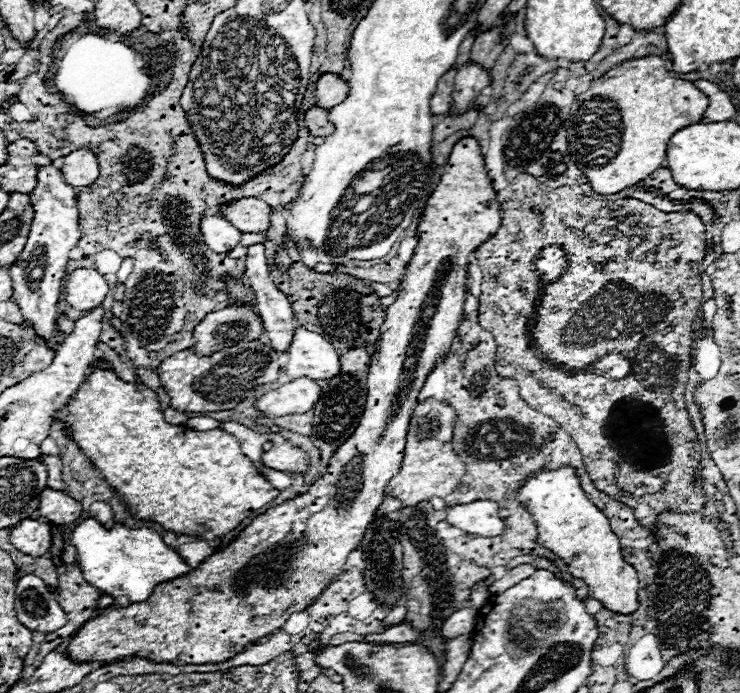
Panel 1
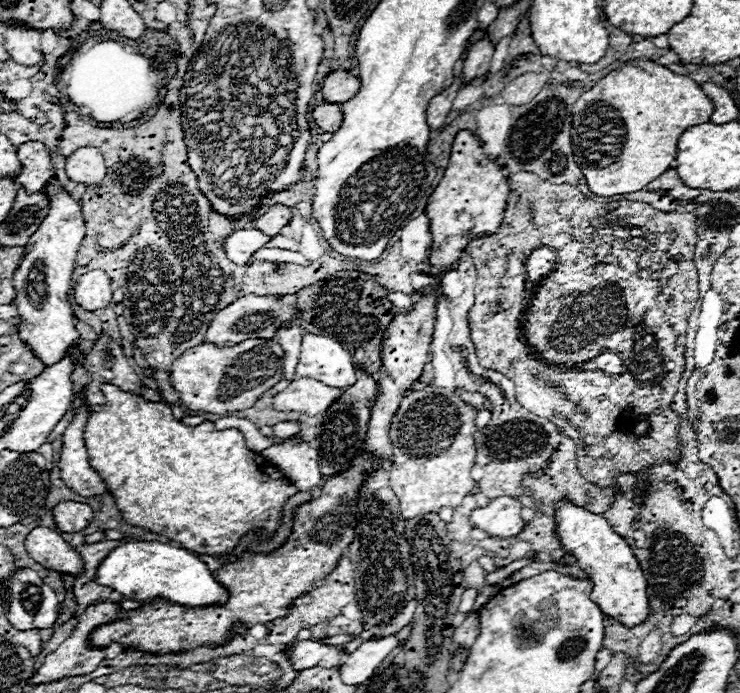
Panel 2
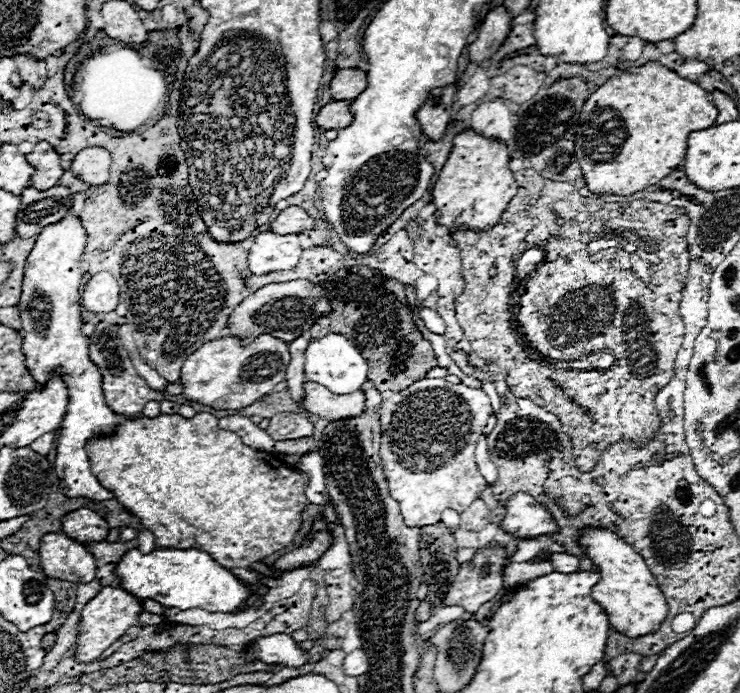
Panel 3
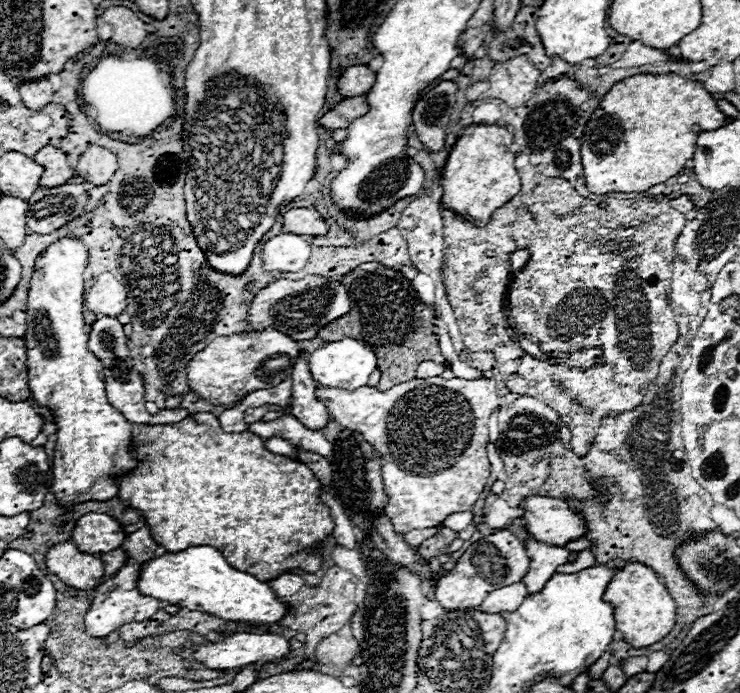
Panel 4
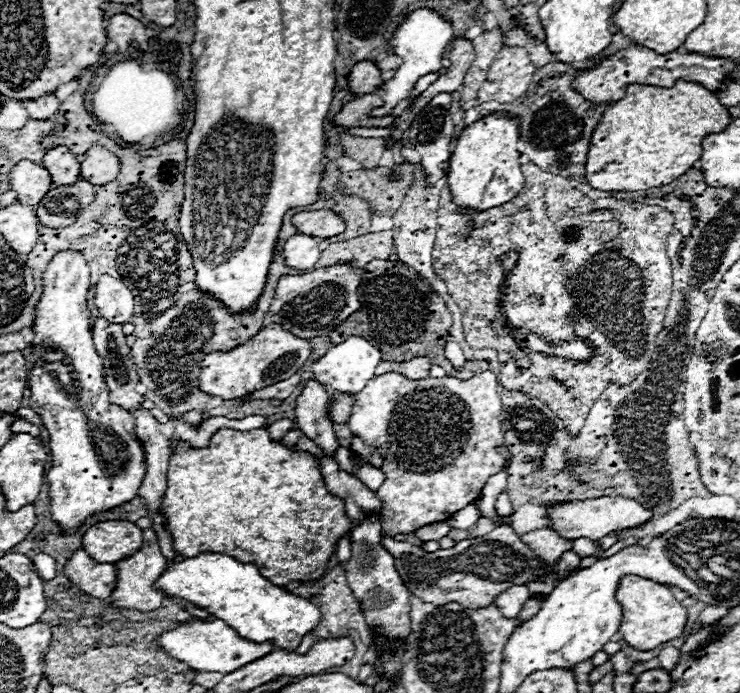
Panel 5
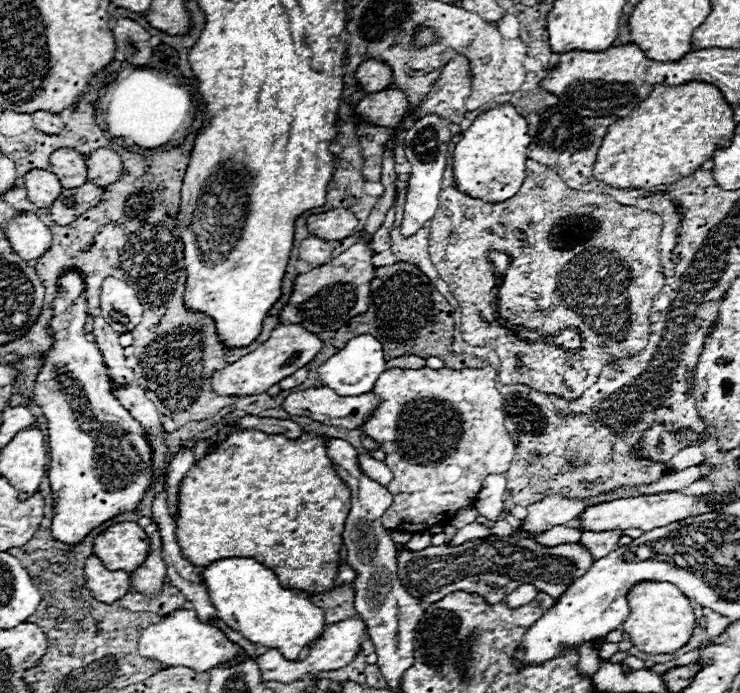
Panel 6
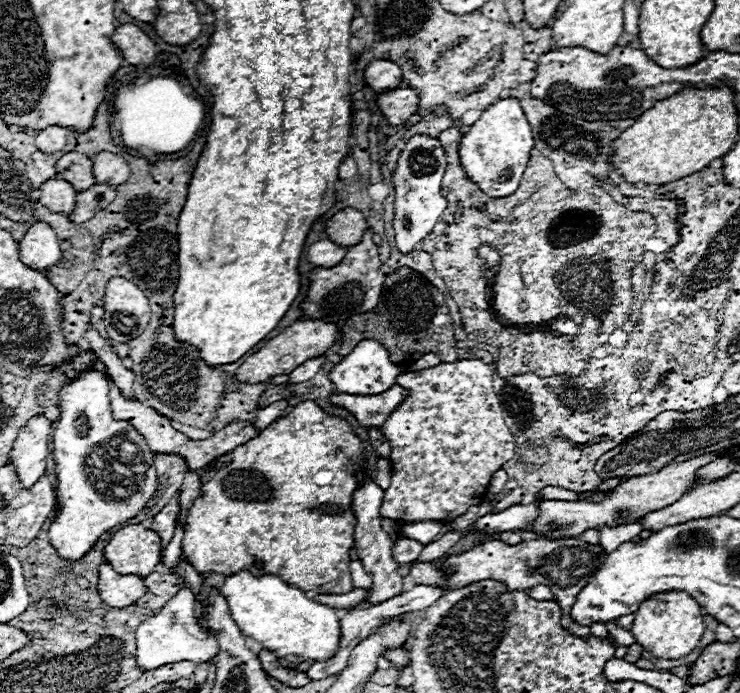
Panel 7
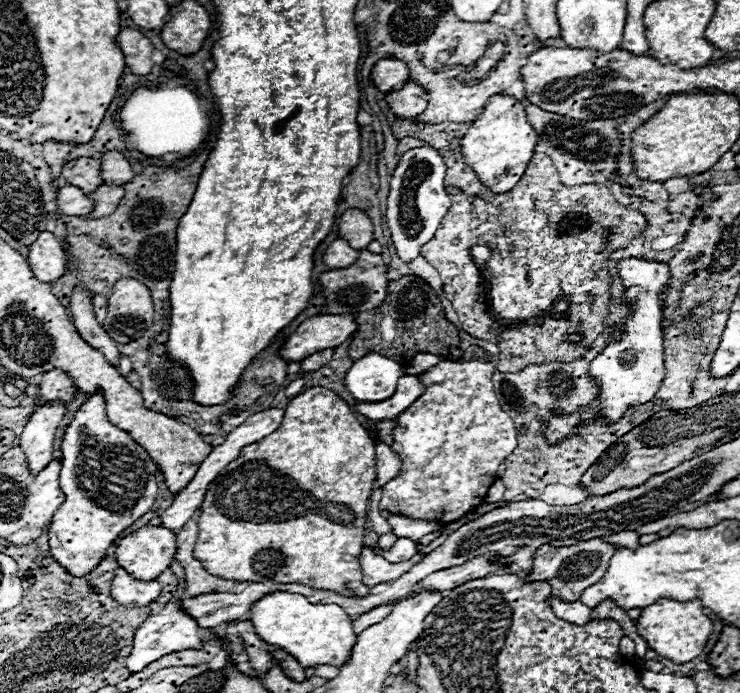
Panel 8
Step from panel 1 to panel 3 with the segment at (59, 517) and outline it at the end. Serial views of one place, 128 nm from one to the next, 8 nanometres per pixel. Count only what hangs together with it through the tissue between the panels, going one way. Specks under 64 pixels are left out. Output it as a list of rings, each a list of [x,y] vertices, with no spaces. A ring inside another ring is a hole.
[[[78,508],[64,516],[62,530],[68,538],[84,544],[84,542],[100,542],[108,536],[108,524],[102,516],[98,516],[94,510]]]

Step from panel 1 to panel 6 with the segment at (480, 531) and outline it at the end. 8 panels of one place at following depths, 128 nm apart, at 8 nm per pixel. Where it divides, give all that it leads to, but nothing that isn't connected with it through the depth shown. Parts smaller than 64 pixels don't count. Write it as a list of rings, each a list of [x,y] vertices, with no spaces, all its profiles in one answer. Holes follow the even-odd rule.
[[[656,494],[656,496],[636,496],[636,498],[618,498],[608,500],[596,506],[588,506],[580,514],[580,530],[586,532],[606,532],[606,530],[626,530],[640,528],[644,532],[656,526],[668,526],[676,520],[684,520],[686,516],[698,516],[704,512],[712,512],[700,496],[682,496],[682,494]]]

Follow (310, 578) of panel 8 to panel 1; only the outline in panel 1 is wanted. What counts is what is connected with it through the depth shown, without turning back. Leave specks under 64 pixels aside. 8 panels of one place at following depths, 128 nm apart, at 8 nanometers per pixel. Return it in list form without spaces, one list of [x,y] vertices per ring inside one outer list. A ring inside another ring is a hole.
[[[94,368],[90,372],[78,392],[68,400],[62,426],[82,454],[86,454],[100,470],[104,480],[124,492],[122,500],[130,506],[130,512],[136,518],[158,522],[176,534],[194,534],[220,544],[220,538],[244,520],[244,516],[250,516],[278,496],[278,490],[272,488],[242,454],[240,442],[232,434],[226,434],[220,428],[196,432],[186,426],[166,424],[158,394],[144,384],[124,382],[112,370]]]

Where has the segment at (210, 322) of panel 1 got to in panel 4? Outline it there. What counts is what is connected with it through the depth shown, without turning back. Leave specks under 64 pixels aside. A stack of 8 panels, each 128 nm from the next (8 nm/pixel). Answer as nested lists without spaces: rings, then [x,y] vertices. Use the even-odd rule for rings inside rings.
[[[306,276],[302,280],[274,280],[272,284],[268,284],[266,288],[262,288],[258,292],[258,296],[254,298],[250,310],[248,310],[248,316],[246,316],[246,322],[248,322],[248,330],[250,332],[262,332],[264,328],[276,328],[278,332],[284,332],[286,336],[292,336],[296,342],[300,340],[312,340],[316,338],[316,332],[324,326],[324,324],[330,324],[332,320],[344,316],[350,308],[350,298],[346,294],[346,288],[340,284],[340,282],[334,282],[334,280],[328,280],[328,278],[322,278],[322,276]]]

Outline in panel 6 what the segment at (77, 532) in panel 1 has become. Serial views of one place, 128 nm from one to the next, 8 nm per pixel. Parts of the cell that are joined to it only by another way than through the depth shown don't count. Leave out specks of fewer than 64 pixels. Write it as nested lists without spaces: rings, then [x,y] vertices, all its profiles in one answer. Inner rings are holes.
[[[254,558],[216,560],[210,566],[204,566],[200,570],[200,574],[202,574],[202,580],[204,580],[208,592],[210,592],[210,602],[214,604],[218,618],[224,620],[226,626],[230,626],[232,630],[238,630],[244,638],[248,638],[250,642],[254,642],[258,646],[276,648],[288,660],[296,660],[300,650],[304,646],[312,646],[320,638],[322,630],[326,628],[322,608],[314,606],[306,596],[296,594],[294,590],[282,588],[276,574],[272,570],[268,570],[266,566],[262,566],[260,562],[256,562]]]

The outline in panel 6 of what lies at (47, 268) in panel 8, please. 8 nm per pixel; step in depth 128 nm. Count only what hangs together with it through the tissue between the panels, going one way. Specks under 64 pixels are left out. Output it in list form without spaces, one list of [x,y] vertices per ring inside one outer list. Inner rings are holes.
[[[20,212],[2,230],[22,260],[38,260],[52,242],[50,230],[34,212]]]

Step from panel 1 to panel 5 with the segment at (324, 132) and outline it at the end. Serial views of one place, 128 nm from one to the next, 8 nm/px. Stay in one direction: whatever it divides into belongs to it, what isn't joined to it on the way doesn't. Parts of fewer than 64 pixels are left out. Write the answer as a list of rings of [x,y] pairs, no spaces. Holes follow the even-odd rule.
[[[378,94],[358,96],[352,102],[348,102],[332,118],[332,122],[336,126],[342,126],[342,128],[354,128],[354,126],[360,126],[360,128],[372,128],[374,126],[374,128],[378,128],[378,126],[388,126],[392,122],[392,114],[386,116],[386,118],[368,118],[370,110],[376,108],[376,106],[382,106],[382,98]]]

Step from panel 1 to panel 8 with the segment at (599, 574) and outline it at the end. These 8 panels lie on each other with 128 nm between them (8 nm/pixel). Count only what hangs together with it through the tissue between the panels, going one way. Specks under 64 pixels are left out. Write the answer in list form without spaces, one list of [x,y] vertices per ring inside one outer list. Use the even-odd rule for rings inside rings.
[[[660,598],[658,602],[642,610],[640,618],[636,620],[636,628],[638,634],[648,642],[650,650],[676,664],[684,664],[702,652],[704,644],[712,634],[712,620],[704,614],[704,606],[700,600],[678,602],[670,598]]]

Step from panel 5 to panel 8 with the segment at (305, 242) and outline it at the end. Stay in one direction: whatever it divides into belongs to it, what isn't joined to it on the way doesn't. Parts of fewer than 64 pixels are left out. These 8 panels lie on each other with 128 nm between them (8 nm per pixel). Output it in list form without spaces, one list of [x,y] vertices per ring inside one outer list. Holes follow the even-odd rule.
[[[334,240],[322,254],[322,260],[328,268],[348,268],[358,258],[358,250],[350,248],[346,240]]]

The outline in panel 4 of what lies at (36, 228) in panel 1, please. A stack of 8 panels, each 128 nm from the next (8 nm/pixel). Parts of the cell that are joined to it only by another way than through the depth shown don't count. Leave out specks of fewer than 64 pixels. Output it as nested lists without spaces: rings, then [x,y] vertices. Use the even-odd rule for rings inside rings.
[[[62,236],[50,244],[40,258],[36,258],[32,280],[26,296],[26,356],[28,356],[28,382],[32,398],[38,406],[46,406],[52,412],[52,422],[58,426],[58,440],[52,456],[54,484],[52,492],[62,506],[74,506],[88,500],[106,502],[118,496],[114,474],[128,472],[136,466],[130,456],[130,442],[134,424],[128,422],[122,412],[110,406],[104,390],[104,374],[100,360],[88,350],[88,334],[84,332],[84,270],[88,264],[88,250],[78,236]]]

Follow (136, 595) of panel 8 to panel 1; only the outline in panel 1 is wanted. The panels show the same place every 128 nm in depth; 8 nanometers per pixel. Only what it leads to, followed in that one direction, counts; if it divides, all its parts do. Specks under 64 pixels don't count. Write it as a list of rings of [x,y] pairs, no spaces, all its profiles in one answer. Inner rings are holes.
[[[24,518],[16,526],[12,526],[10,542],[14,544],[14,548],[18,548],[24,554],[40,556],[50,548],[50,542],[52,542],[50,524],[42,524],[38,520]]]

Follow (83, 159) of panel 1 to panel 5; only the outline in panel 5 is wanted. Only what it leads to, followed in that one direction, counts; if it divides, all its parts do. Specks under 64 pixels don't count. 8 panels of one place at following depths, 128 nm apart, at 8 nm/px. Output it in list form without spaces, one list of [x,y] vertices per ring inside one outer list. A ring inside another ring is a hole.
[[[92,146],[80,162],[80,176],[96,186],[112,182],[120,172],[120,160],[104,146]]]

